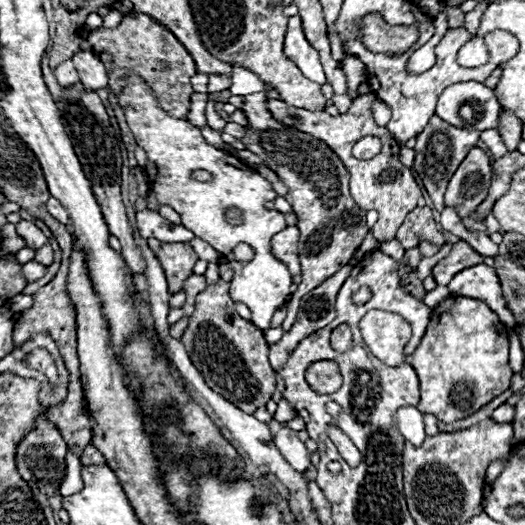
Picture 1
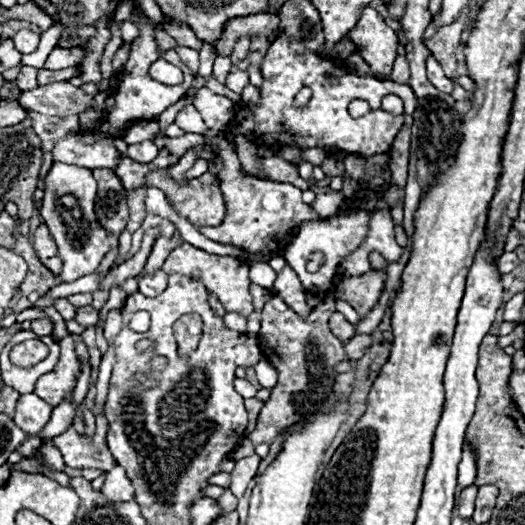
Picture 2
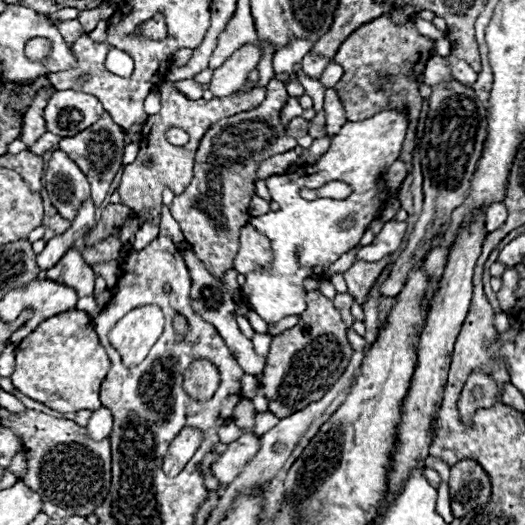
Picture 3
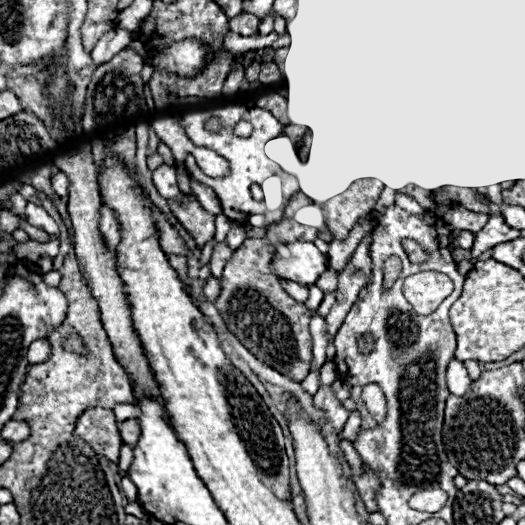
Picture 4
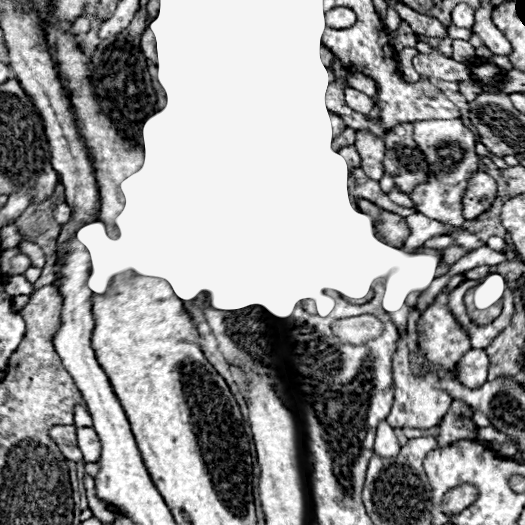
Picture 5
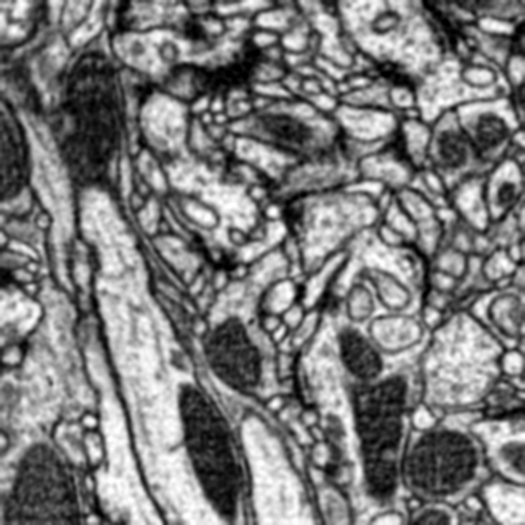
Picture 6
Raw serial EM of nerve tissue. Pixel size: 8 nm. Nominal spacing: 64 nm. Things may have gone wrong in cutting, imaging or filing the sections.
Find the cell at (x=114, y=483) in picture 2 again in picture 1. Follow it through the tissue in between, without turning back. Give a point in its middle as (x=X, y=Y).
(x=410, y=423)

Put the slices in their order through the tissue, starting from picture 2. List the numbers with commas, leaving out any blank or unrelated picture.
2, 5, 6, 4, 3, 1

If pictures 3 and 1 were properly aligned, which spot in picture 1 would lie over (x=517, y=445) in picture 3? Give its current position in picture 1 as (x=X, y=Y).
(x=1, y=410)

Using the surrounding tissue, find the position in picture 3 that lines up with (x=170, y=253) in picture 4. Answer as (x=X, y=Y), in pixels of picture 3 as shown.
(x=384, y=300)

